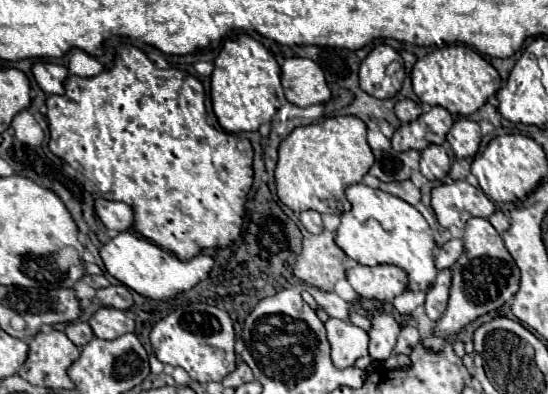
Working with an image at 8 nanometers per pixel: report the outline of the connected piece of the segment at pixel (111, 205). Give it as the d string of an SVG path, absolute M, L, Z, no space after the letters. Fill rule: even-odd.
M97 198L95 212L107 228L117 230L117 232L129 230L133 224L133 210L123 202L111 202L105 198Z

